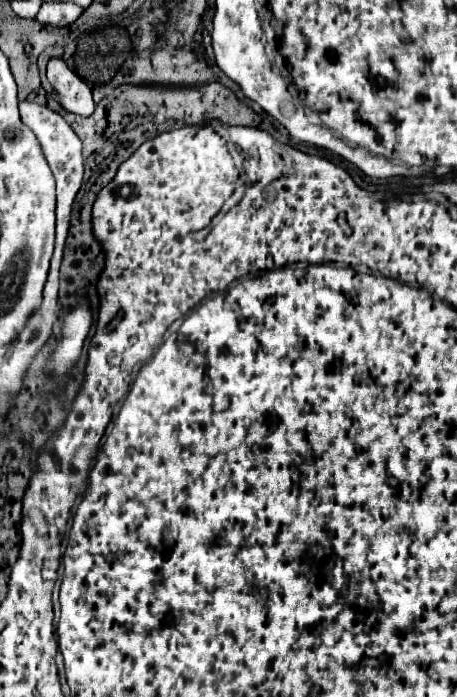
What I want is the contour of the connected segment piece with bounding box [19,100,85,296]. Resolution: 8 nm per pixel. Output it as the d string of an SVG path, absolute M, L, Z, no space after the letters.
M21 102L19 104L19 112L21 112L21 120L35 132L37 140L41 142L41 148L45 152L45 158L53 170L53 176L57 180L57 240L55 240L55 252L53 252L53 260L51 260L51 270L49 270L49 278L43 290L43 296L57 296L59 290L59 266L61 266L61 258L63 258L63 248L65 248L65 240L69 234L69 226L71 226L71 206L75 202L75 196L83 184L83 144L79 140L79 136L73 132L73 128L65 122L65 118L57 112L53 112L47 106L35 104L35 102Z

